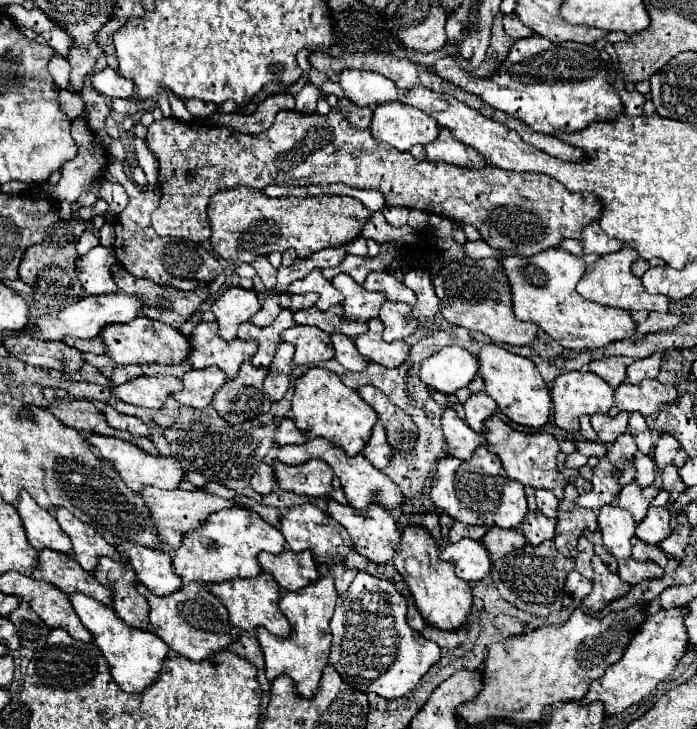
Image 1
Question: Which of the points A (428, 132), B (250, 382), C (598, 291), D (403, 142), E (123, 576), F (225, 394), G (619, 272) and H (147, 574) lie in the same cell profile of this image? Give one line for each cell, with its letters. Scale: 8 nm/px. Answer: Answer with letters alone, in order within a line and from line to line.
A D
B F
C G
E
H

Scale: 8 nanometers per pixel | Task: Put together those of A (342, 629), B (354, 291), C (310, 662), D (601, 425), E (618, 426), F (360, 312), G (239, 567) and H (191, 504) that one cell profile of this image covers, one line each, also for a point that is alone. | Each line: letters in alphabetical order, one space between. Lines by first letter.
A
B F
C
D E
G
H

